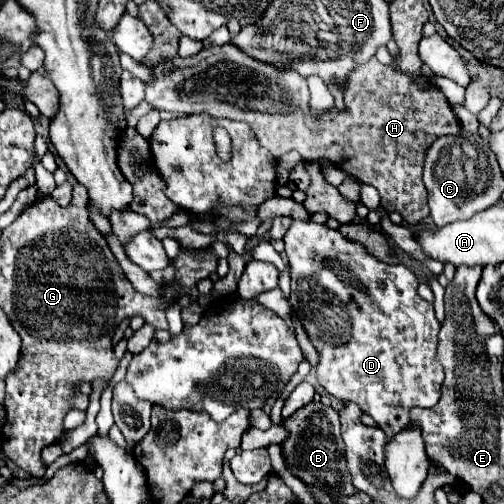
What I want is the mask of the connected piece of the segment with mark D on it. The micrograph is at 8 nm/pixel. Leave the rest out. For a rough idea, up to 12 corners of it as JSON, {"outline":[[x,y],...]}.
{"outline":[[313,220],[283,240],[317,382],[389,438],[435,406],[415,274]]}

